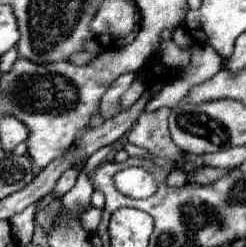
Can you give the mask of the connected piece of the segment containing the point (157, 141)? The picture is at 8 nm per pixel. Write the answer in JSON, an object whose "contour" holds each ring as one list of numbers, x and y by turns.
{"contour":[[167,107,153,111,153,113,141,113,137,123,129,131,131,143,145,147,151,155,161,155,161,157,173,161,181,153,181,149,175,147,169,137,167,117,169,117]]}

